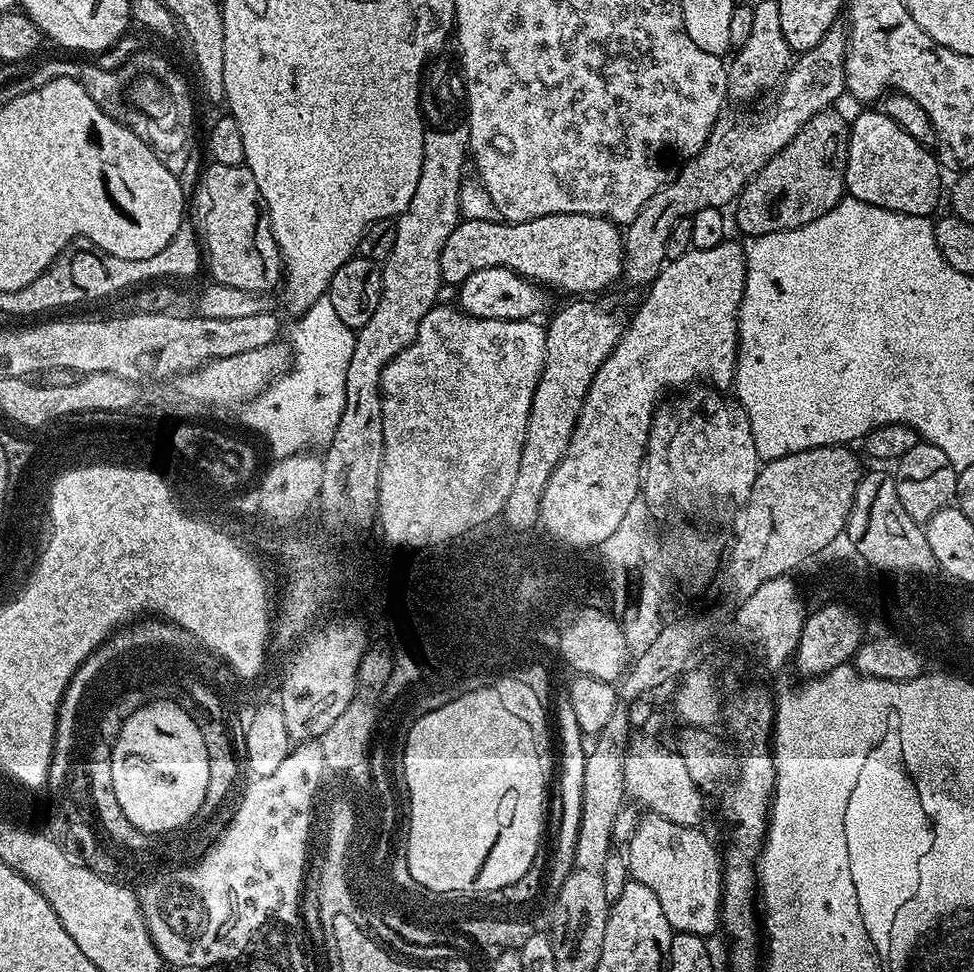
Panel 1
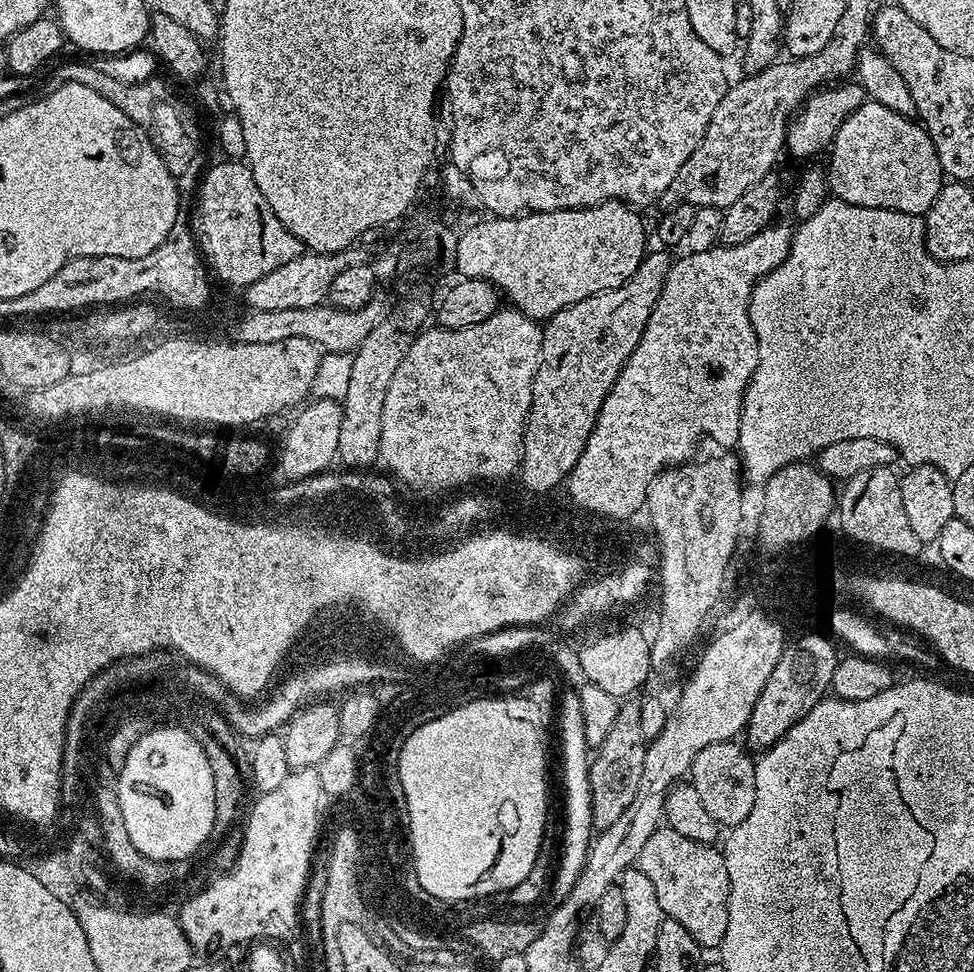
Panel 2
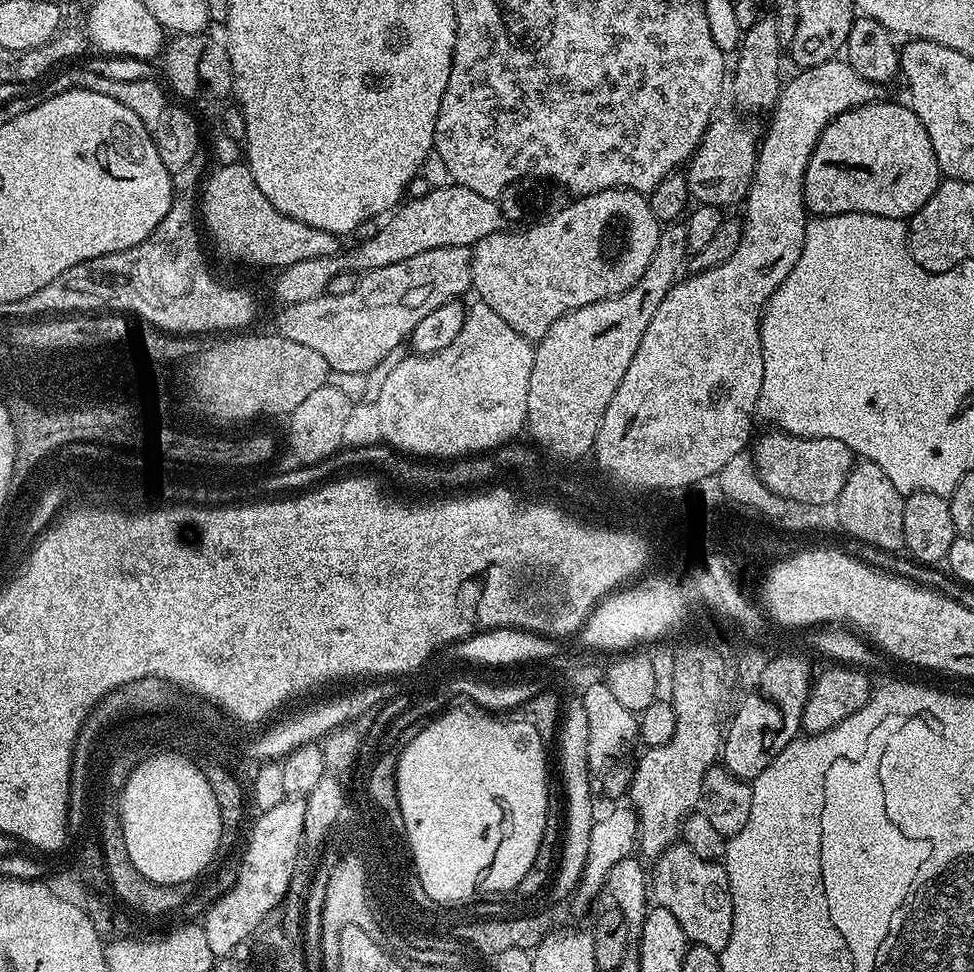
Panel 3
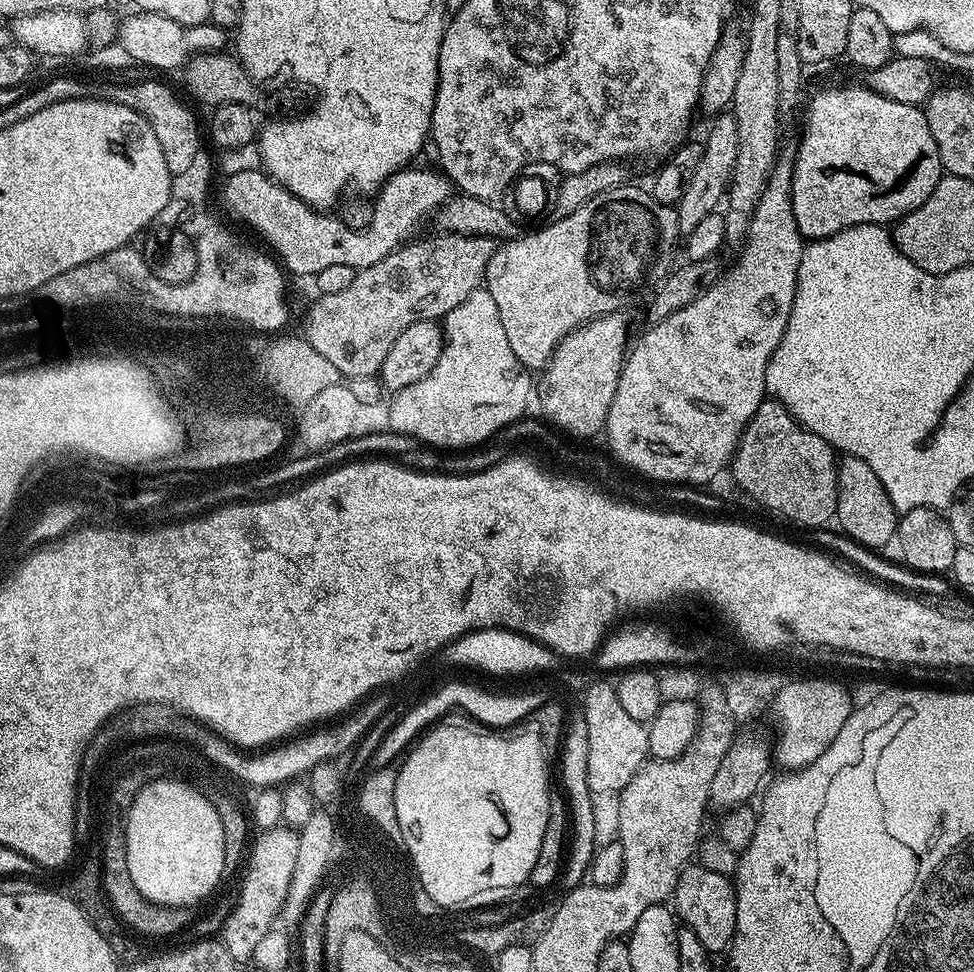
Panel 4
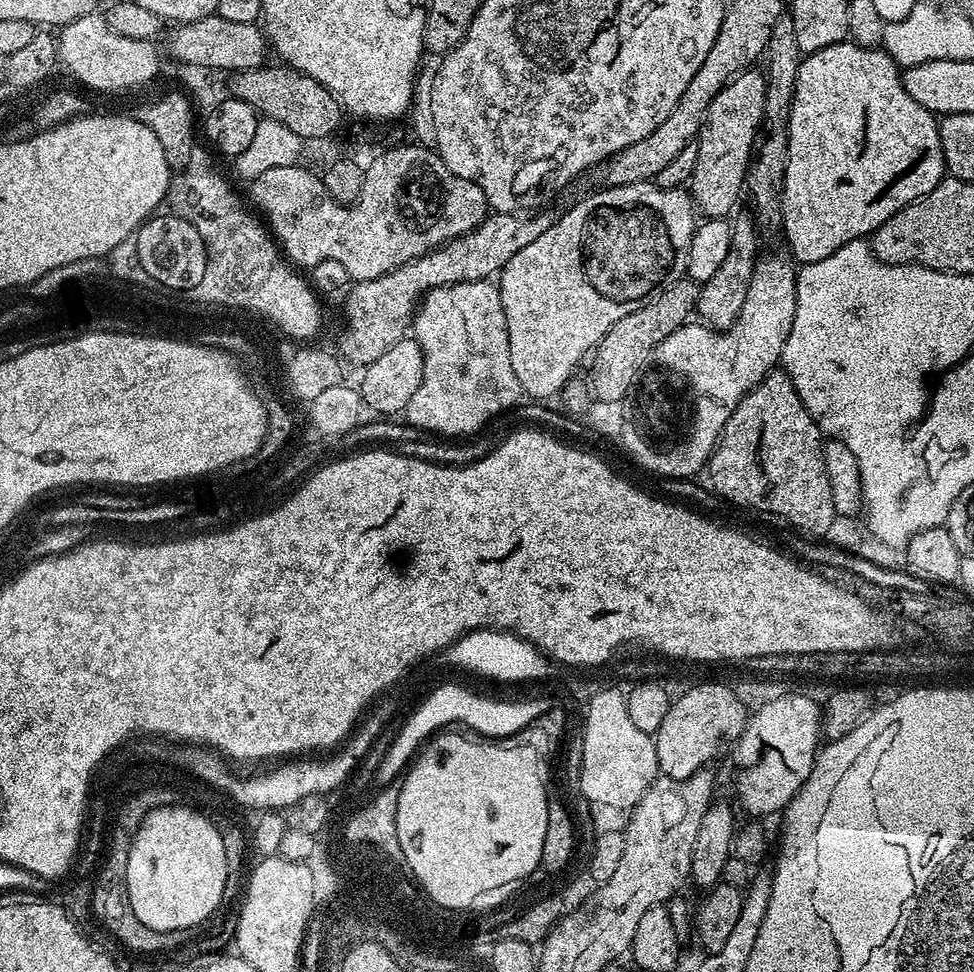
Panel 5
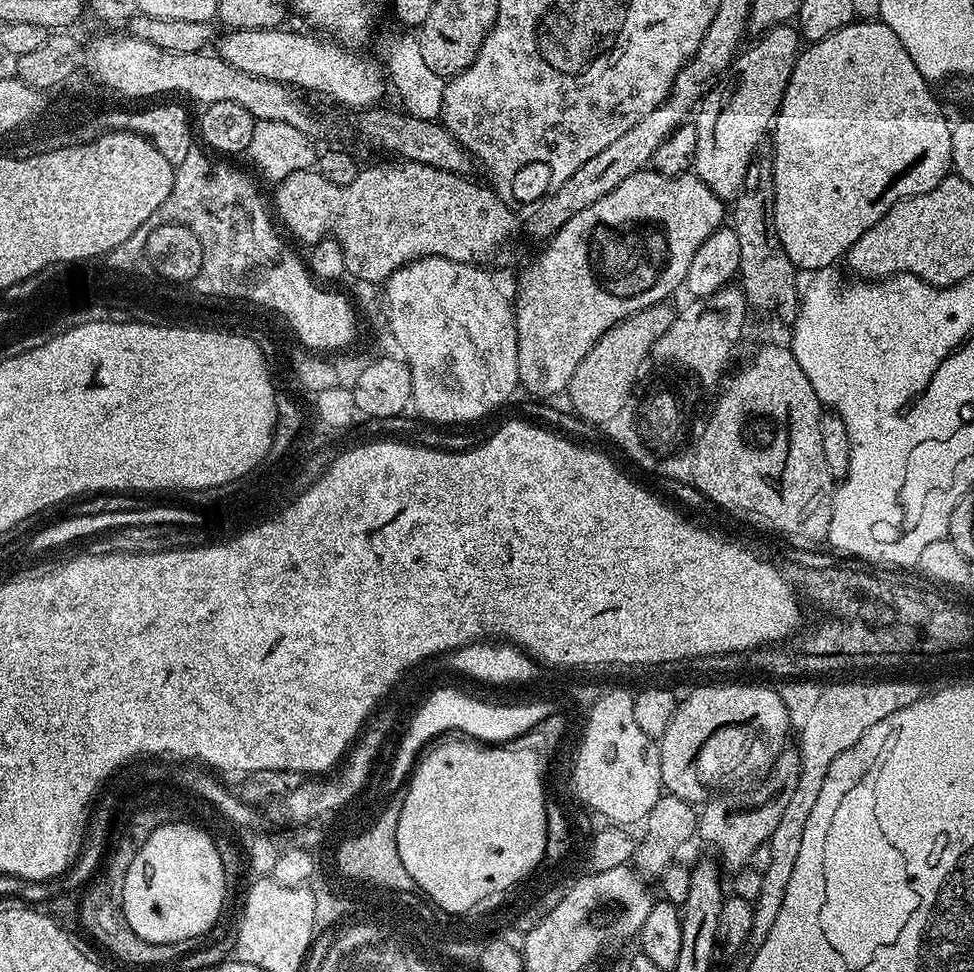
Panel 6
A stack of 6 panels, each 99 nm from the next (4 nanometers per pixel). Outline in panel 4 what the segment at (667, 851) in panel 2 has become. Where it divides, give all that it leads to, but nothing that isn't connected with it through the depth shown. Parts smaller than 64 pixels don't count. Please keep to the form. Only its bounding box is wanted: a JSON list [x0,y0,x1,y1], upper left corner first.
[670,866,736,954]

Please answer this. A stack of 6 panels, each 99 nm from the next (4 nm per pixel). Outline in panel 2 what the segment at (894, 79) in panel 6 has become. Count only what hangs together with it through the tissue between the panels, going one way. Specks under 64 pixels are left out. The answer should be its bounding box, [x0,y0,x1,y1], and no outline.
[826,102,946,217]

